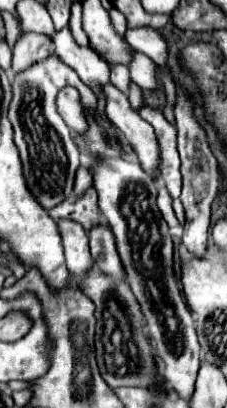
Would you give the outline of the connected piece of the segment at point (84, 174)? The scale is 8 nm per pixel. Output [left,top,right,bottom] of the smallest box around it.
[75,165,91,197]

